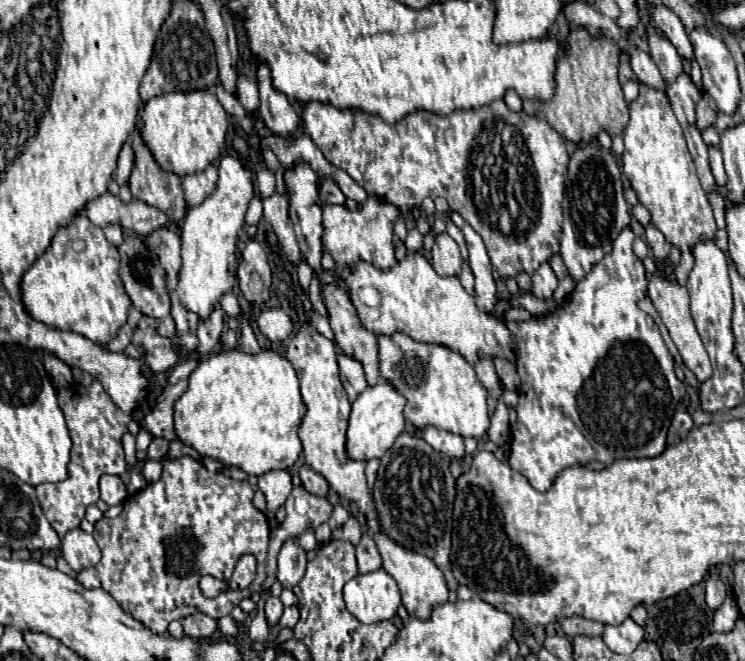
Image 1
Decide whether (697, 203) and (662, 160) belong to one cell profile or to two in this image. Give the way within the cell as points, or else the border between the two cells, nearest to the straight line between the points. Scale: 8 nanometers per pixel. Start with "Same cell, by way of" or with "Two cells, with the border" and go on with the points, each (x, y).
Same cell, by way of (694, 199)

